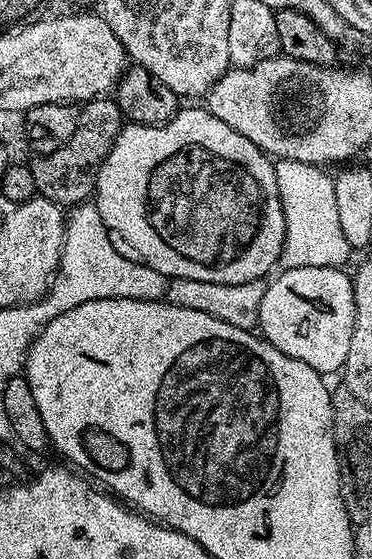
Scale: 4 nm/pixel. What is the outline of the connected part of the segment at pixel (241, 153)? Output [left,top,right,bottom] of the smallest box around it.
[93,106,285,284]

